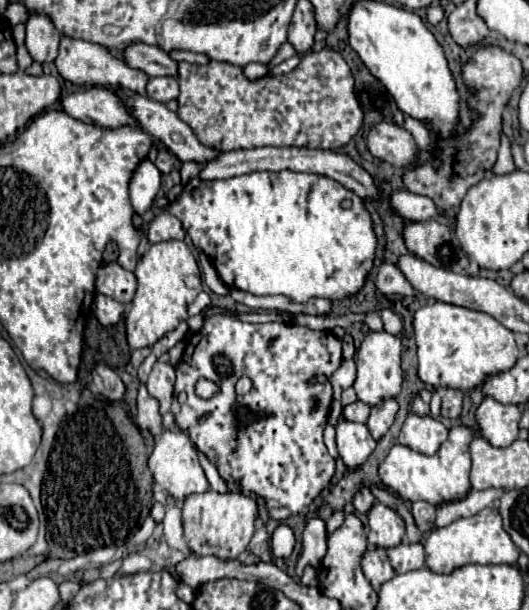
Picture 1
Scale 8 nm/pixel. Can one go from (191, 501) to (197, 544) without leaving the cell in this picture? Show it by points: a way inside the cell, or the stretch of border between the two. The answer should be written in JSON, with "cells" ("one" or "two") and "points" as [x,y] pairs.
{"cells":"one","points":[[197,523]]}

